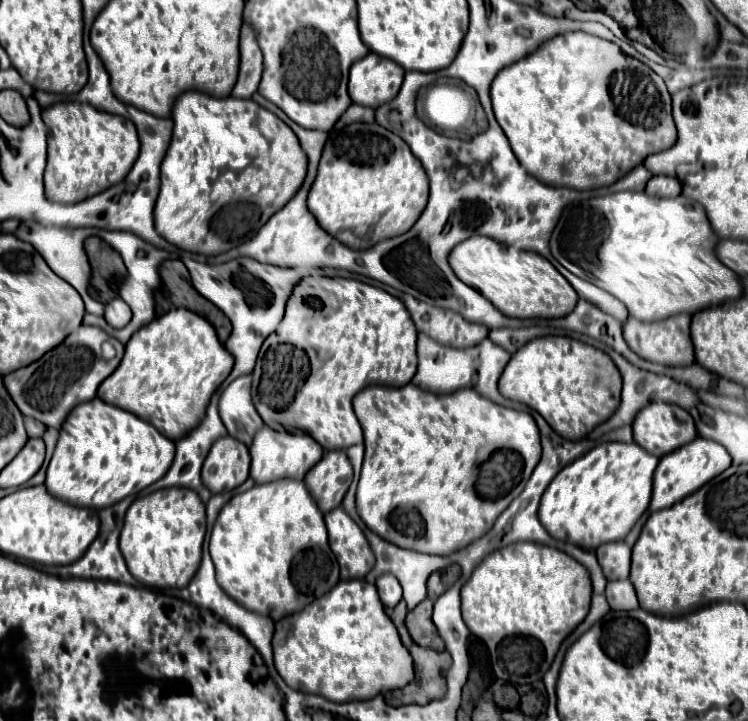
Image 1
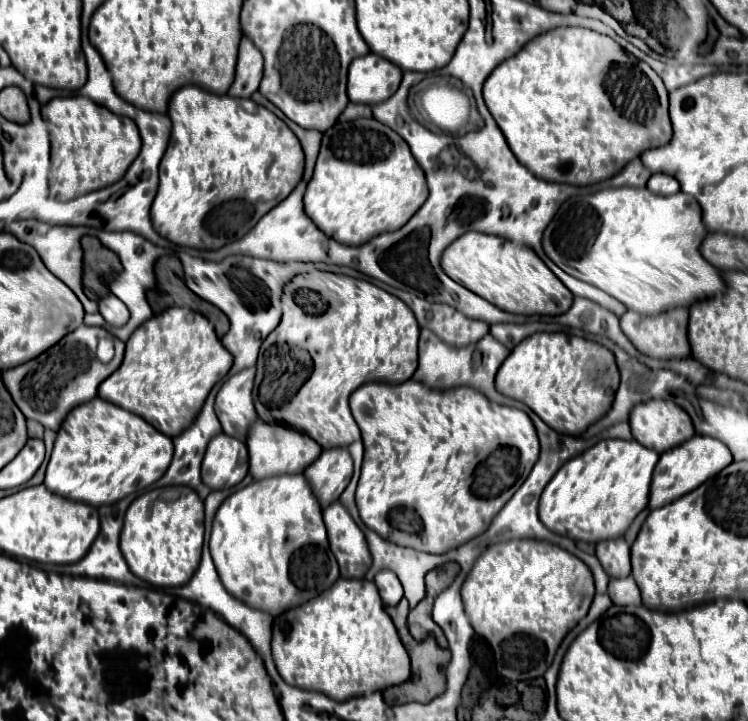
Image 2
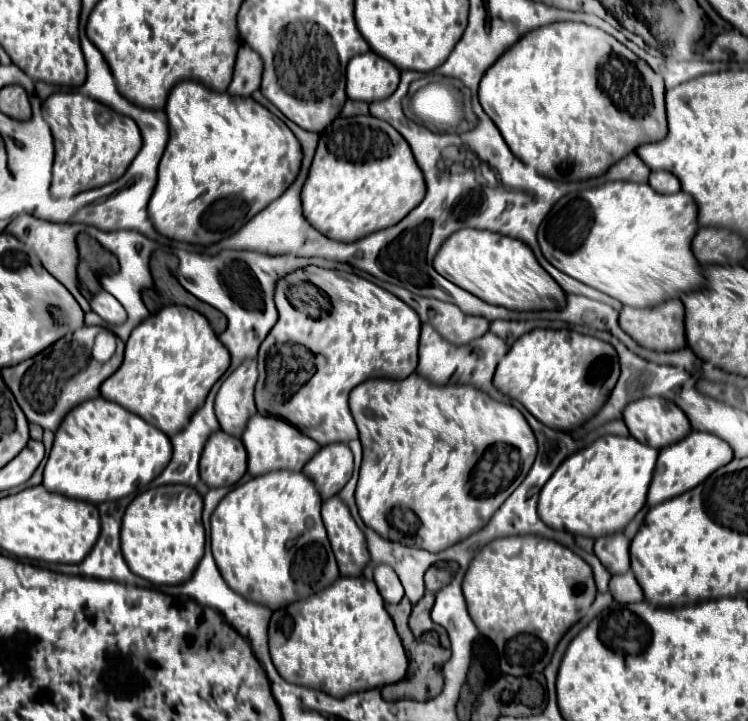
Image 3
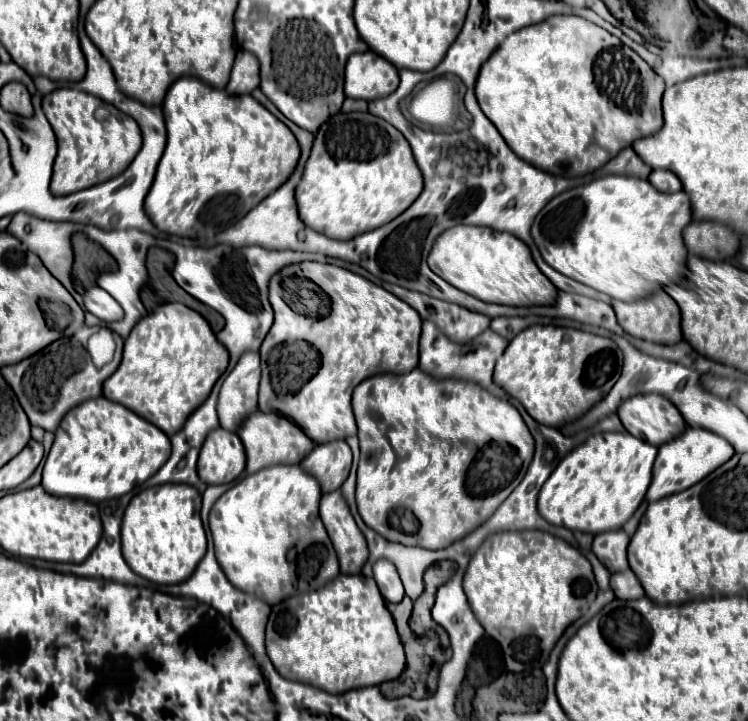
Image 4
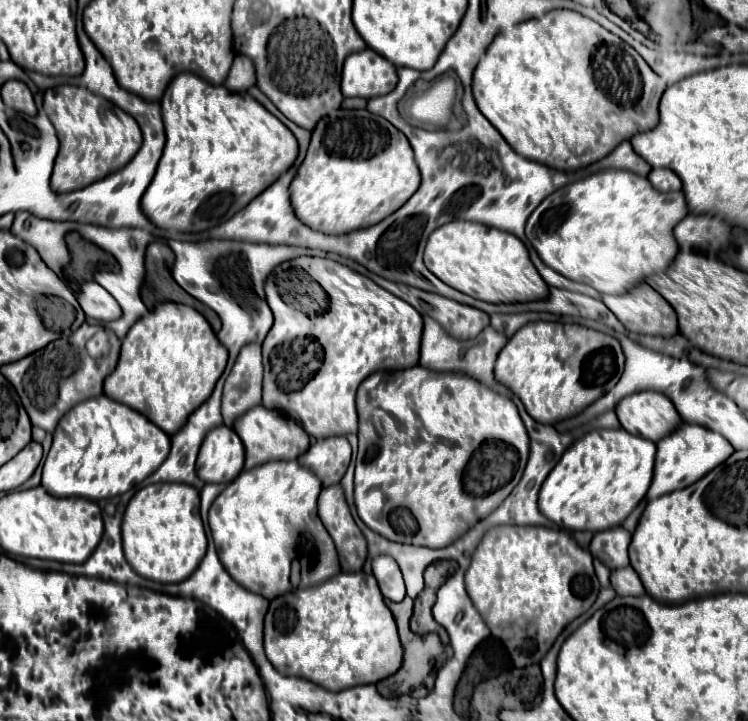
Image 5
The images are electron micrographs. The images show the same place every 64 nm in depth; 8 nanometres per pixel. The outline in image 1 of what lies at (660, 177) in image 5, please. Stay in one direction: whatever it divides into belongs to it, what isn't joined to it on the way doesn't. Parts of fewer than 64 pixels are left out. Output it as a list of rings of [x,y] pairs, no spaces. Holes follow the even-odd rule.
[[[652,176],[646,184],[646,192],[658,198],[672,198],[680,194],[680,182],[670,176]]]

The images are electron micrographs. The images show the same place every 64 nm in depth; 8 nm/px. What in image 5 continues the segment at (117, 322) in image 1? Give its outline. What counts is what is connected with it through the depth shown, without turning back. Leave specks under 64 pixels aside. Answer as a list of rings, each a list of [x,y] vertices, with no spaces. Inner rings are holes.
[[[84,282],[78,294],[78,302],[88,318],[100,322],[112,322],[122,316],[120,304],[98,282]]]

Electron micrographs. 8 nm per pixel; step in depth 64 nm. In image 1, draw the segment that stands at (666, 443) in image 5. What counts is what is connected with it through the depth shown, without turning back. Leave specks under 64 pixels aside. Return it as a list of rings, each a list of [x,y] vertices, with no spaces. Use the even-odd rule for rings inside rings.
[[[696,438],[696,440],[680,446],[678,450],[662,456],[656,470],[654,470],[650,512],[668,508],[674,502],[678,502],[680,498],[686,498],[688,494],[692,494],[700,486],[704,486],[704,482],[708,482],[708,478],[714,478],[716,474],[722,474],[730,464],[732,464],[732,458],[726,452],[726,448],[722,444],[718,444],[714,440],[706,440],[706,438]]]

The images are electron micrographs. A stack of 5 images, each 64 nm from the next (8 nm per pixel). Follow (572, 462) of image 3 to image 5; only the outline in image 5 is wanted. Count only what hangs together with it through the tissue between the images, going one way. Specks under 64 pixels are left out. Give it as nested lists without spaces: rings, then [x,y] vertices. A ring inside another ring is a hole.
[[[624,428],[592,430],[576,440],[546,476],[538,506],[540,512],[566,530],[600,532],[616,528],[646,496],[652,482],[656,444],[626,432]]]

